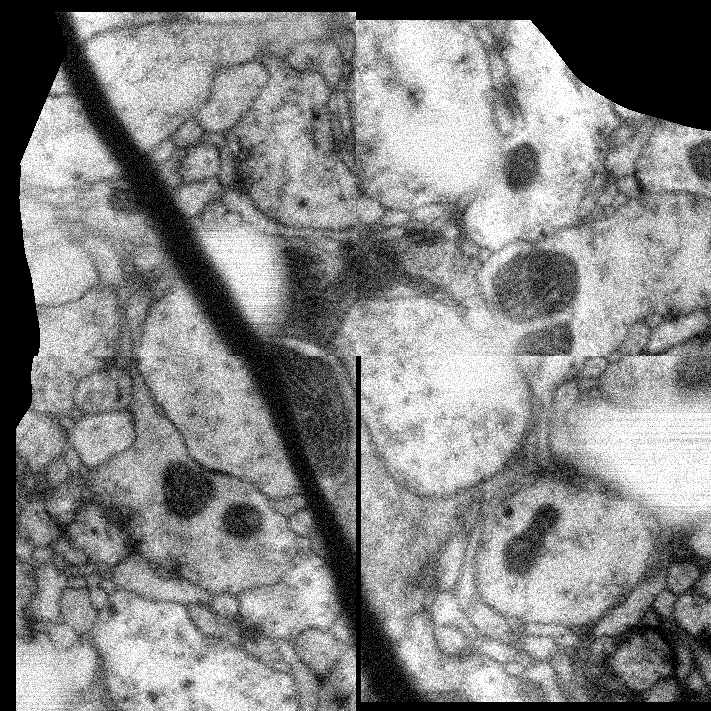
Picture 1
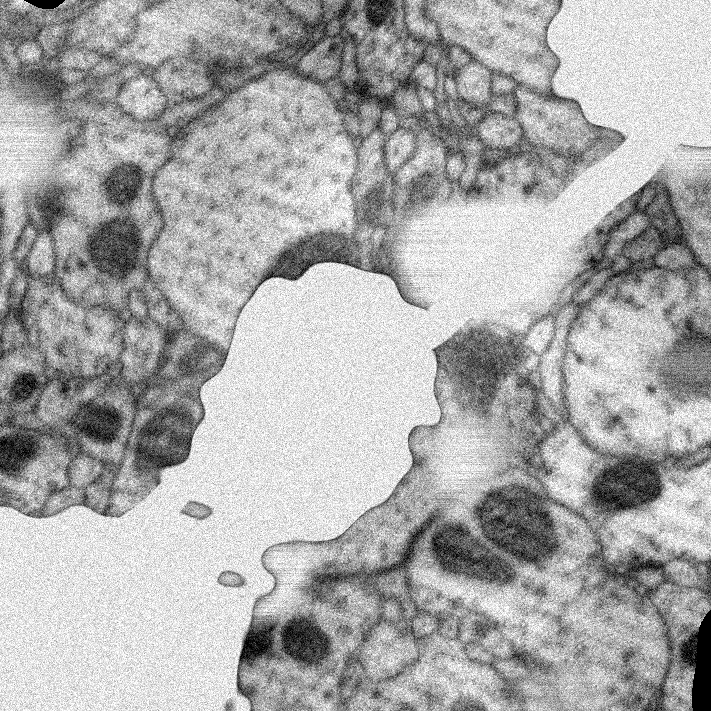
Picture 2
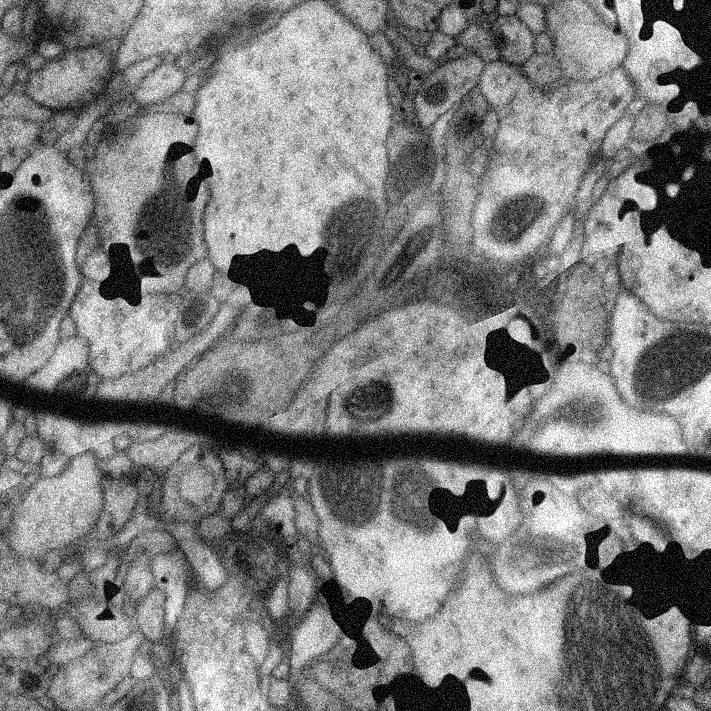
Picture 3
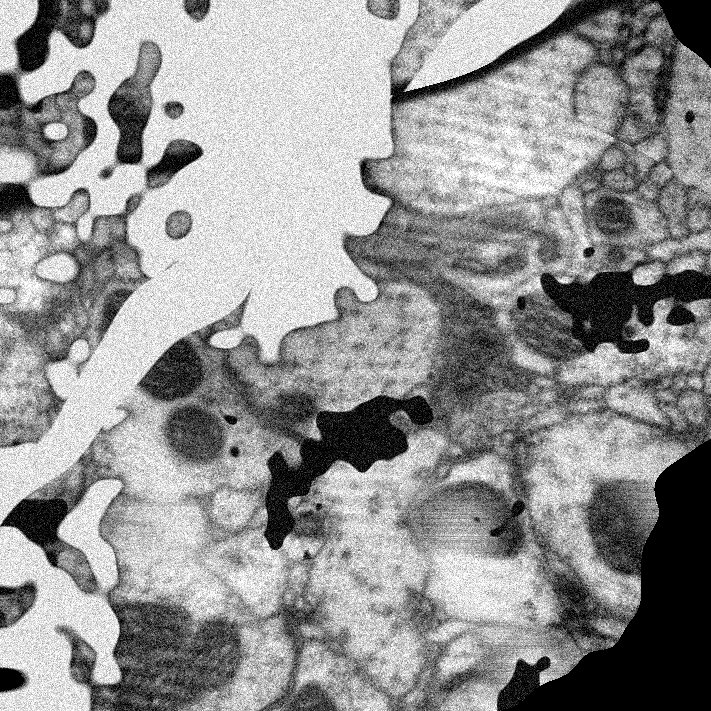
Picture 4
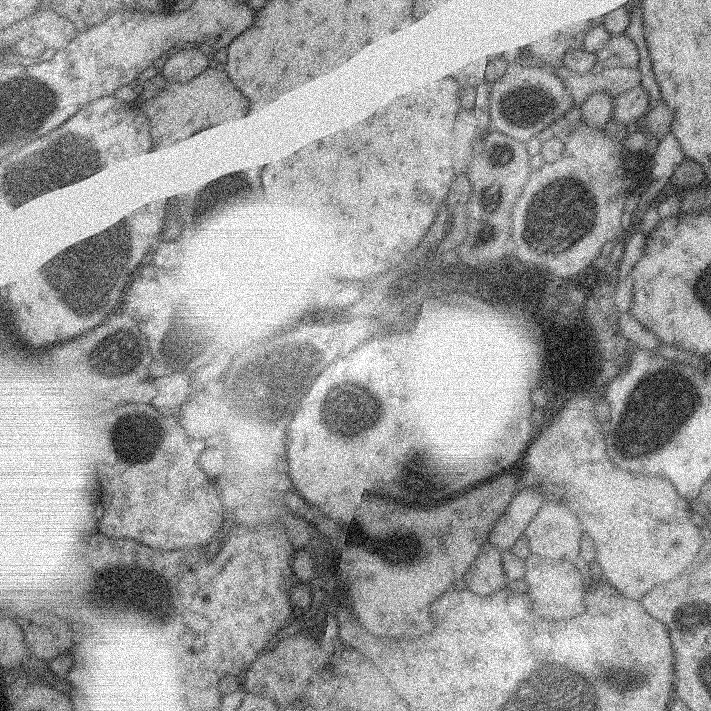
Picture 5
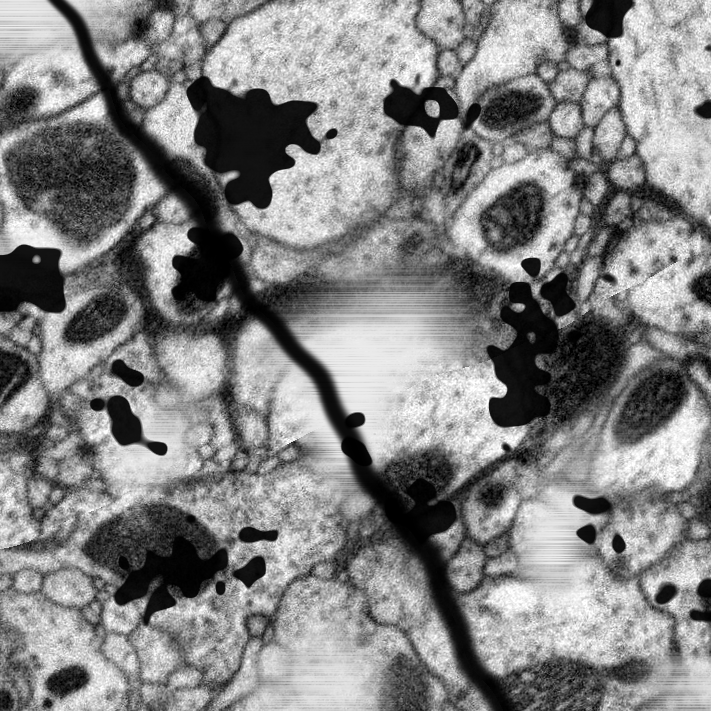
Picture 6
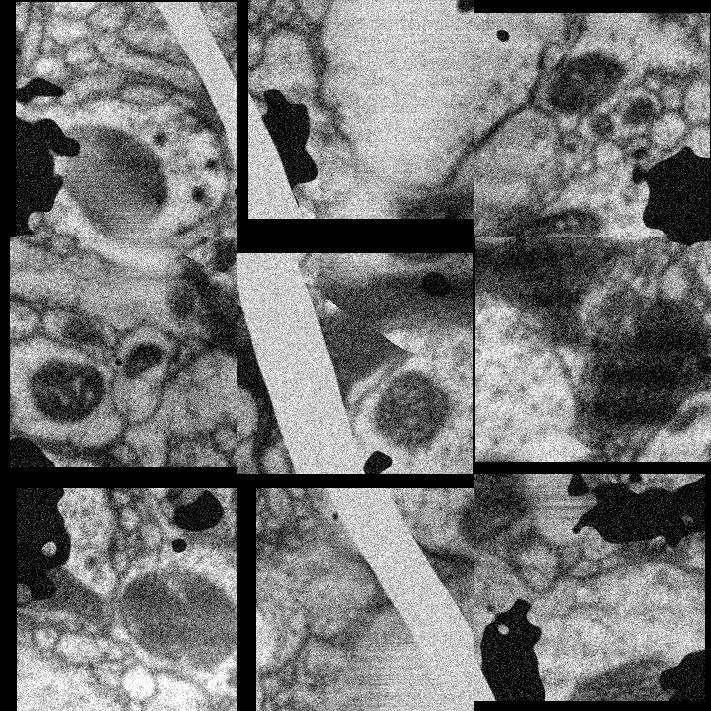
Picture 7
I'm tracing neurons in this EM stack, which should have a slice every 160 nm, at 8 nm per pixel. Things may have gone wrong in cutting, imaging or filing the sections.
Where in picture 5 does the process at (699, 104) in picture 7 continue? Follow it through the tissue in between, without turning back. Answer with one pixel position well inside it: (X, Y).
(634, 106)

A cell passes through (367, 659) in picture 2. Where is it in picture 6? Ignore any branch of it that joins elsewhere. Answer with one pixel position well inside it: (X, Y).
(466, 571)

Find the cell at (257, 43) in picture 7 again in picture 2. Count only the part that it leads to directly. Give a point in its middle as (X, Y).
(144, 99)

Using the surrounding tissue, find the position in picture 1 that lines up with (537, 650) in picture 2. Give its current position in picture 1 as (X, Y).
(653, 312)

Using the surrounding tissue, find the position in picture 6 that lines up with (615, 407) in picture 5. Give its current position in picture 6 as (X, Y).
(606, 393)

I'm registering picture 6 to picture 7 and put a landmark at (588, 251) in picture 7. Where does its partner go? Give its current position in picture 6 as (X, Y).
(495, 281)

